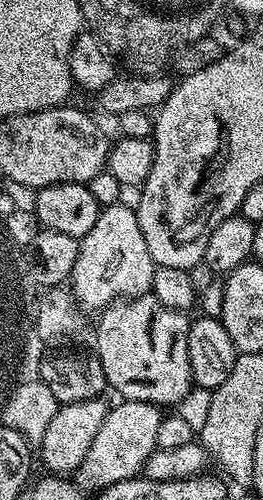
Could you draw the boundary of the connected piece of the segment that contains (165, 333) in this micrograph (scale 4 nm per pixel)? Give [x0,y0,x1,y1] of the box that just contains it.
[94,292,193,408]

